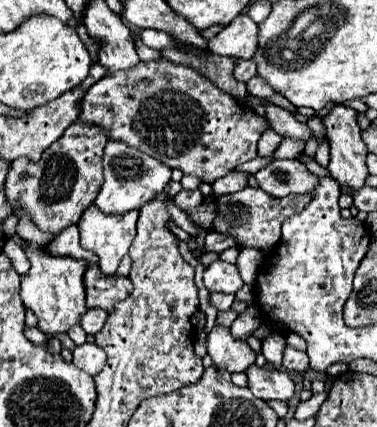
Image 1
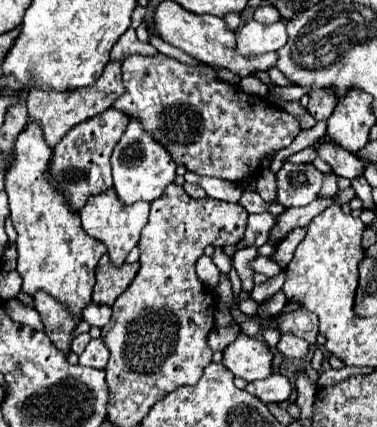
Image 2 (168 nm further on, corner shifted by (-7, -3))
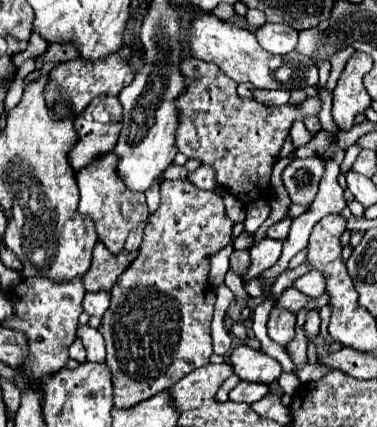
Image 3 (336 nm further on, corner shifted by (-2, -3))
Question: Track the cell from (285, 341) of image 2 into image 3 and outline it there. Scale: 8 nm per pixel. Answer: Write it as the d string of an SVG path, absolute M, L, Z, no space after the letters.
M274 307L268 319L268 337L278 345L288 347L288 343L294 339L294 333L296 333L296 317L284 309Z

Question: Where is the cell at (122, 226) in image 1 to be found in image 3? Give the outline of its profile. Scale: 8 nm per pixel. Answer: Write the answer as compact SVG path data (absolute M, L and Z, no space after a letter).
M108 153L100 157L94 165L88 165L76 175L78 189L80 189L80 207L78 213L84 217L90 217L96 225L96 231L100 235L100 241L106 245L110 253L120 253L124 249L128 233L138 227L148 217L148 205L146 197L140 193L130 193L126 185L120 181L116 173L116 157L114 153Z

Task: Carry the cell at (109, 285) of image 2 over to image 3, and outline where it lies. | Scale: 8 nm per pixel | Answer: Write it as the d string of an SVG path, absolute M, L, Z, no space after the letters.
M100 241L94 247L94 257L92 257L92 265L90 271L84 275L84 289L88 293L96 293L96 291L110 291L112 285L116 283L116 279L130 267L130 263L134 261L136 253L118 253L112 255Z

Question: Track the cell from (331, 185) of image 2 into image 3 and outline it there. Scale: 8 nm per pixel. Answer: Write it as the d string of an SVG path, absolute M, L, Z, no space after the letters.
M266 237L266 239L262 239L260 243L256 243L256 245L250 249L250 259L252 259L252 263L250 263L250 267L248 267L248 273L246 273L244 281L246 281L246 279L254 279L254 277L258 277L262 271L270 269L270 267L278 261L280 253L282 253L282 241L274 241L274 239L270 239L270 237Z

